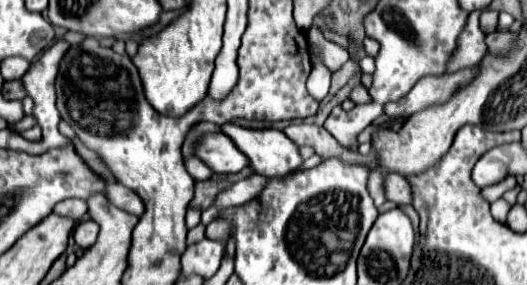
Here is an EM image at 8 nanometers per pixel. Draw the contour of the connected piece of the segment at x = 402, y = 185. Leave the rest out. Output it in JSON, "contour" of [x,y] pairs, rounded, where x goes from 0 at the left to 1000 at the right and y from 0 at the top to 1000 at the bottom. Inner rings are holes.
{"contour":[[[742,607],[742,621],[734,621],[734,649],[727,649],[727,656],[734,677],[734,705],[746,705],[753,719],[780,712],[776,642],[765,621],[757,621],[757,607]]]}

